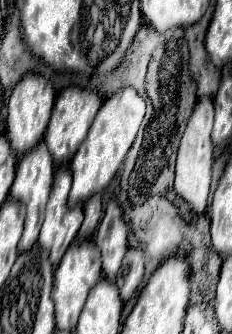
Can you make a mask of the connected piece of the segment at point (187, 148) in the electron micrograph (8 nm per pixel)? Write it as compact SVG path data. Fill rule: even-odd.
M199 100L187 130L181 138L179 154L177 154L177 174L175 174L175 192L191 206L195 214L205 214L207 196L211 186L211 166L213 166L213 144L211 144L211 128L213 128L213 100Z

